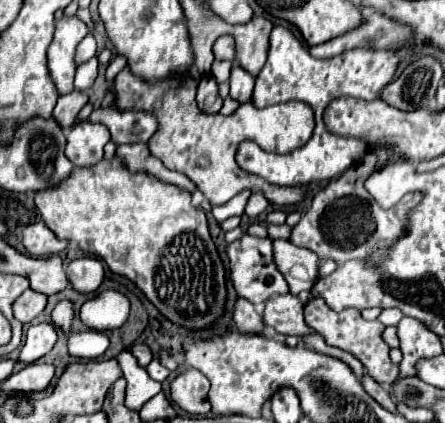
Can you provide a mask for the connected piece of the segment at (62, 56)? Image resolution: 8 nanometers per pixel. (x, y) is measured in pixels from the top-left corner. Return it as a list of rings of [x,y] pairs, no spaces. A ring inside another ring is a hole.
[[[62,16],[56,20],[56,34],[48,50],[48,68],[50,76],[58,88],[58,94],[72,92],[74,80],[74,54],[80,40],[90,32],[90,28],[78,16]]]

